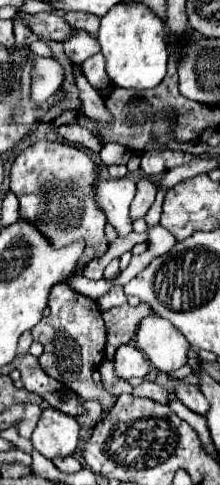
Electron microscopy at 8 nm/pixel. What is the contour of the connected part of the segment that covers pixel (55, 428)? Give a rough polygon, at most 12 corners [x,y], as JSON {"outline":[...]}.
{"outline":[[46,407],[30,441],[46,459],[78,449],[74,417]]}

